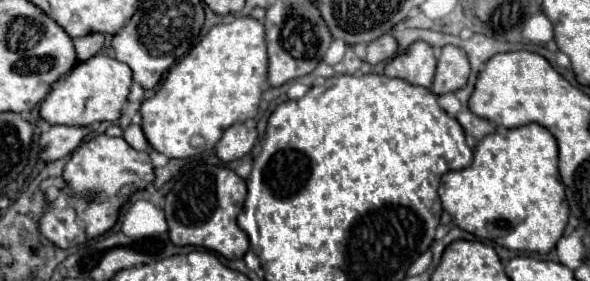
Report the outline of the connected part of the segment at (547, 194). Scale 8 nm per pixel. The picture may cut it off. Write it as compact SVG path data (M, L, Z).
M530 123L516 129L498 129L486 135L474 149L474 163L462 171L448 171L442 175L442 185L438 189L444 211L452 217L452 223L478 239L494 241L506 249L548 253L556 247L568 223L568 203L564 185L558 173L558 145L552 133Z

